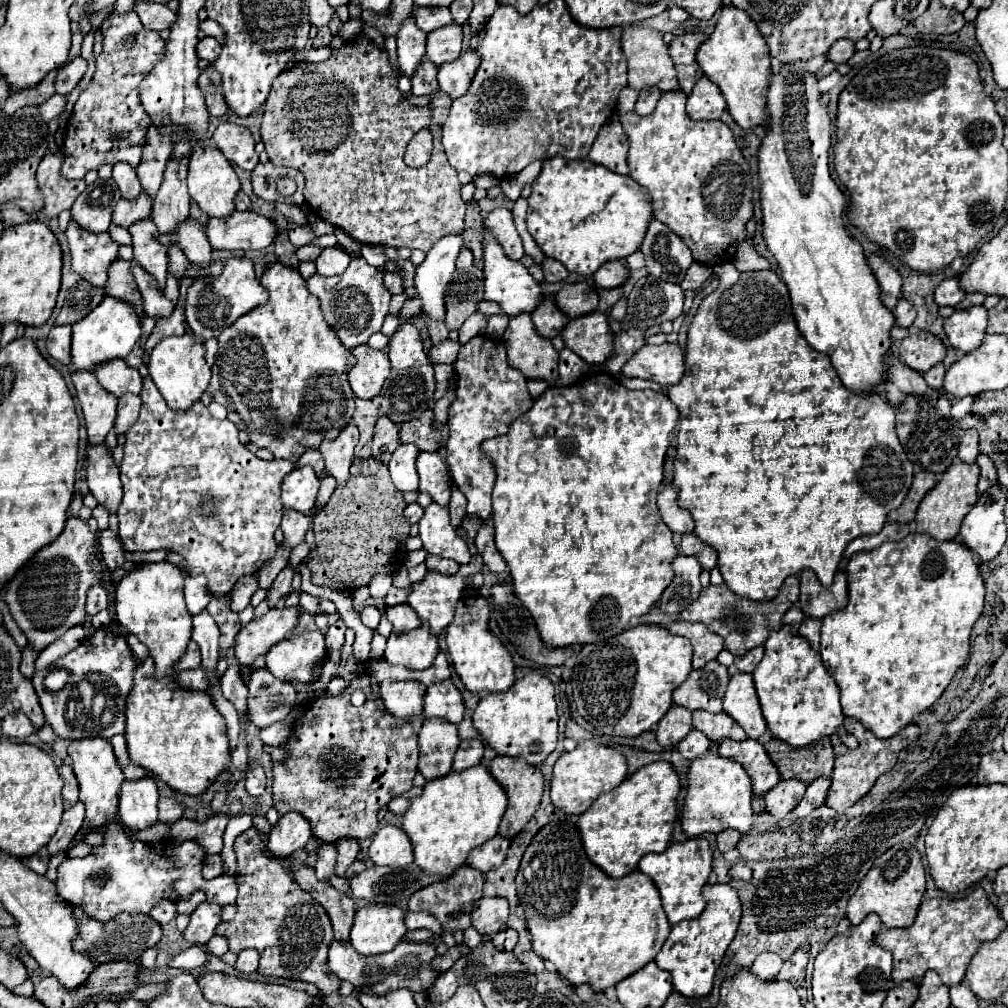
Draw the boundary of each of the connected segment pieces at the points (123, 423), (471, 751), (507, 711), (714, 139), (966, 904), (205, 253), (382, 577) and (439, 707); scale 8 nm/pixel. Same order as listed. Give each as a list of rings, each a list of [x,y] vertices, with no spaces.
[[[123,395],[123,399],[119,399],[117,417],[115,417],[115,425],[113,425],[117,435],[125,435],[135,425],[135,421],[139,417],[139,407],[141,407],[139,395]]]
[[[465,739],[459,743],[459,749],[455,753],[455,761],[453,761],[453,769],[455,771],[465,771],[469,767],[475,767],[483,761],[483,751],[485,745],[481,739]]]
[[[527,673],[505,693],[485,693],[473,713],[473,725],[487,745],[499,755],[523,757],[531,765],[541,765],[541,761],[555,751],[557,721],[553,683],[539,673]]]
[[[681,89],[665,91],[651,115],[639,117],[637,113],[627,113],[621,115],[619,121],[629,139],[627,163],[631,177],[649,191],[655,219],[669,225],[671,231],[685,239],[695,261],[715,267],[723,261],[733,261],[735,251],[731,249],[745,239],[745,223],[753,217],[751,175],[749,165],[735,143],[733,131],[723,121],[693,121],[685,113],[685,103],[687,95]]]
[[[977,887],[963,899],[925,899],[911,927],[885,929],[875,937],[875,943],[893,955],[893,981],[919,981],[927,969],[937,971],[947,987],[961,983],[965,969],[979,949],[981,941],[995,939],[1005,929],[999,909],[989,901],[987,893]]]
[[[193,219],[179,225],[175,233],[160,234],[158,240],[161,245],[177,243],[187,255],[187,259],[195,265],[205,265],[205,267],[211,265],[211,245],[203,235],[203,225]]]
[[[387,573],[375,575],[375,577],[371,579],[371,583],[369,583],[371,597],[373,597],[379,605],[383,605],[383,607],[387,607],[387,605],[385,605],[385,595],[389,593],[391,587],[393,587],[393,585],[391,585],[391,575],[387,575]]]
[[[441,681],[431,687],[427,687],[427,699],[425,699],[425,715],[441,717],[449,723],[461,723],[465,715],[465,703],[459,693],[459,689],[453,685],[453,681]]]

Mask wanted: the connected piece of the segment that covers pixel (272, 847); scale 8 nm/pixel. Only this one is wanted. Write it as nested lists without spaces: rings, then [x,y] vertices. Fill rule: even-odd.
[[[299,813],[283,815],[269,833],[269,851],[275,857],[289,857],[293,851],[303,849],[311,839],[311,827]]]

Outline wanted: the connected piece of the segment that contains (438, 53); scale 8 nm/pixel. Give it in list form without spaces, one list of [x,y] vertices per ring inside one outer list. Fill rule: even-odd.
[[[457,23],[431,31],[427,35],[429,61],[433,61],[435,65],[441,65],[455,59],[461,53],[461,41],[463,41],[463,31],[461,31],[461,25]]]

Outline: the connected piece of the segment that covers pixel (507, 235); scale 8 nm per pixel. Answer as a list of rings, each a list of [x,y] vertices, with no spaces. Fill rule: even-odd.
[[[497,207],[495,211],[489,213],[489,217],[485,219],[485,225],[495,233],[497,241],[501,243],[503,251],[511,257],[511,259],[521,259],[525,255],[521,237],[515,229],[513,223],[513,215],[507,207]]]

